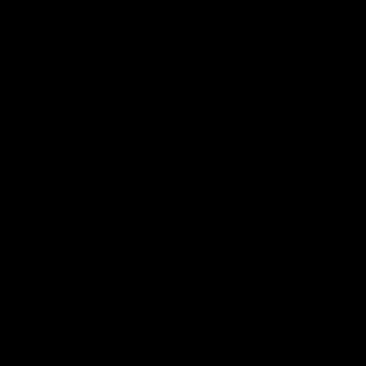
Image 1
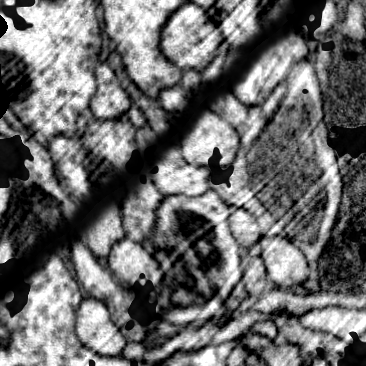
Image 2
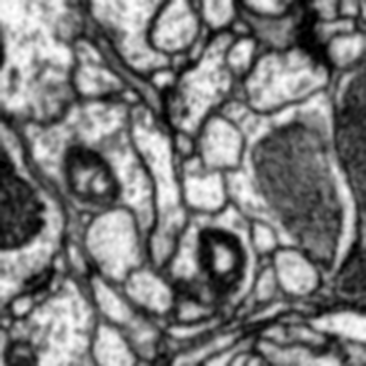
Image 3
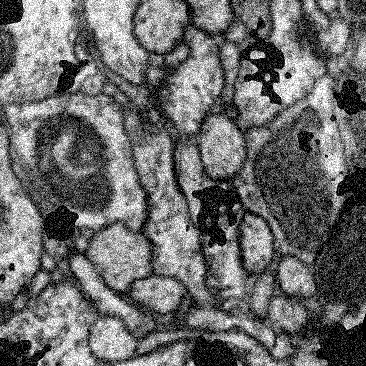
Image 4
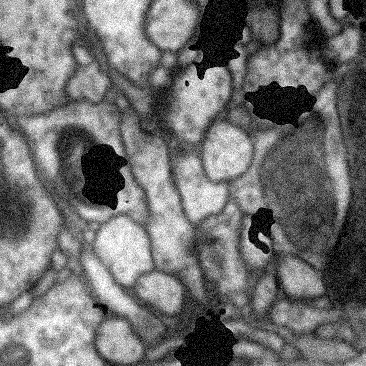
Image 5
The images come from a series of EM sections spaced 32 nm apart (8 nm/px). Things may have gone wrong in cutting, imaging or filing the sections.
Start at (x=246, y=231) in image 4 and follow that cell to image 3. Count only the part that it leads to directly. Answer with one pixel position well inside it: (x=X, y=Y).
(x=263, y=236)

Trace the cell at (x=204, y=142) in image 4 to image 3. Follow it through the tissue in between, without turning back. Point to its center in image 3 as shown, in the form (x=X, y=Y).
(x=220, y=143)

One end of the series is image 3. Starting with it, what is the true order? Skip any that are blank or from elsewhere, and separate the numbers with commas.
3, 2, 5, 4

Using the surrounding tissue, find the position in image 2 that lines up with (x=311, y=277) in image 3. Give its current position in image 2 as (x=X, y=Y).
(x=297, y=264)

